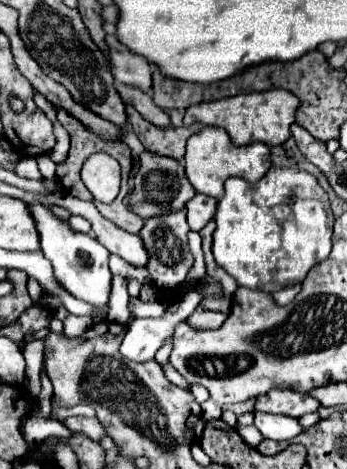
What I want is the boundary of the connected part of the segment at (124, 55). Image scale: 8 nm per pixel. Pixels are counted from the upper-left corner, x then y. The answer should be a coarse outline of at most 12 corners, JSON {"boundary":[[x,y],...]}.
{"boundary":[[106,35],[112,77],[152,89],[150,63]]}

